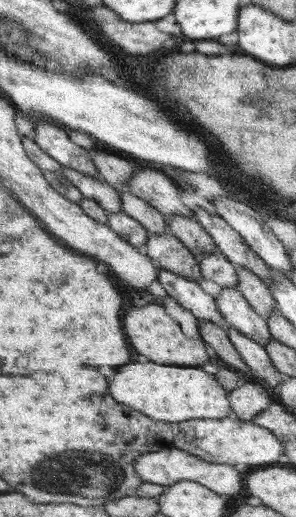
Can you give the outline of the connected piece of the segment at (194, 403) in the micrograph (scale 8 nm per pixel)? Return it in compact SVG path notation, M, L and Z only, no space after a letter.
M126 363L113 375L111 396L118 403L153 420L165 423L190 422L191 419L236 418L229 404L229 392L217 383L215 374L209 374L201 367L181 367L178 364Z

